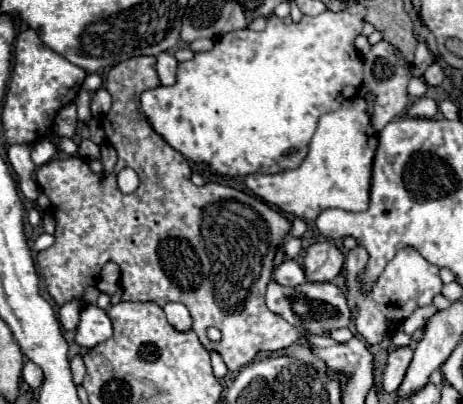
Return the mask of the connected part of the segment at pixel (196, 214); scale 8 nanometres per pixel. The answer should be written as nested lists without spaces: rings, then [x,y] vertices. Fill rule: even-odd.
[[[132,57],[132,59],[122,61],[122,63],[118,63],[116,67],[110,69],[110,73],[108,73],[108,77],[106,77],[106,89],[108,89],[108,93],[112,95],[112,109],[110,109],[110,113],[104,117],[102,127],[104,127],[104,131],[106,131],[108,143],[114,145],[116,151],[118,151],[118,163],[116,163],[116,167],[112,169],[112,173],[108,173],[108,175],[92,173],[88,161],[81,157],[73,156],[62,157],[62,159],[58,159],[58,161],[48,161],[46,165],[42,165],[42,167],[38,169],[36,181],[38,181],[38,185],[42,187],[42,191],[44,191],[44,193],[50,197],[50,201],[52,201],[52,213],[54,213],[54,219],[56,219],[56,235],[54,235],[56,241],[54,241],[52,247],[48,247],[46,251],[40,251],[40,253],[38,253],[36,263],[38,263],[38,267],[40,267],[40,275],[42,275],[42,279],[44,279],[46,291],[50,293],[50,297],[52,297],[52,299],[56,301],[56,305],[60,305],[60,307],[66,305],[66,303],[70,303],[70,301],[74,301],[74,299],[82,299],[86,287],[96,285],[98,275],[100,275],[100,269],[102,269],[108,261],[118,263],[118,267],[120,267],[120,279],[122,279],[122,301],[152,301],[152,303],[156,303],[156,305],[160,305],[160,307],[164,307],[164,305],[170,303],[170,301],[184,303],[184,305],[190,309],[190,315],[192,315],[192,319],[194,319],[194,333],[198,335],[198,339],[200,339],[200,343],[204,345],[204,349],[216,351],[216,353],[224,359],[228,371],[230,371],[230,373],[238,373],[246,363],[250,363],[250,361],[256,357],[258,351],[278,351],[278,349],[290,347],[294,341],[298,341],[298,339],[302,337],[302,331],[300,331],[300,329],[296,329],[294,325],[290,325],[288,321],[284,321],[280,315],[272,313],[272,311],[264,305],[266,283],[270,281],[272,271],[274,271],[272,259],[274,259],[276,249],[284,243],[284,237],[286,237],[288,231],[290,231],[290,221],[288,221],[284,215],[280,215],[276,209],[272,209],[270,205],[266,205],[262,199],[252,197],[252,195],[248,195],[248,193],[244,193],[244,191],[238,191],[238,189],[232,189],[232,187],[226,187],[226,185],[224,185],[224,195],[218,195],[218,187],[216,187],[216,195],[214,195],[214,189],[196,187],[196,185],[190,181],[192,169],[190,169],[186,157],[184,157],[182,153],[178,153],[176,149],[172,149],[172,147],[152,129],[152,125],[148,123],[146,115],[140,111],[140,95],[142,95],[144,91],[148,91],[148,89],[156,89],[158,85],[160,85],[160,79],[156,77],[156,59],[154,59],[154,57]],[[122,167],[134,169],[134,171],[138,173],[138,177],[140,177],[140,187],[138,187],[132,195],[124,195],[124,193],[118,189],[118,185],[116,185],[116,173],[118,173]],[[208,327],[218,327],[218,329],[220,329],[222,339],[220,339],[218,343],[214,343],[214,341],[210,341],[210,339],[206,337],[206,329],[208,329]]]

